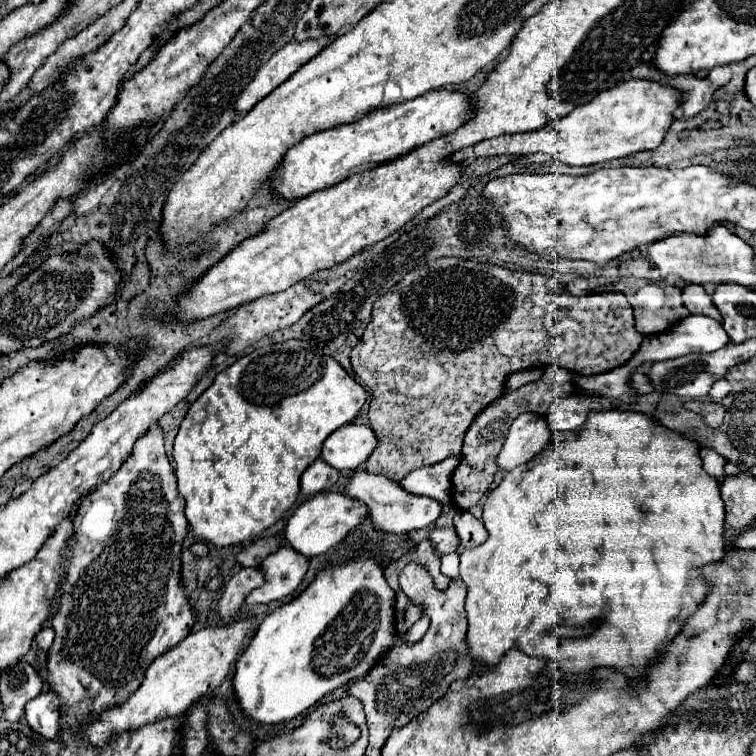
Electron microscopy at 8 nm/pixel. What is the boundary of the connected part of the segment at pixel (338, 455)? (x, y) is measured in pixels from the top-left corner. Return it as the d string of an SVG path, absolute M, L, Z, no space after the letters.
M344 425L322 445L322 459L338 471L354 471L374 451L378 439L368 425Z

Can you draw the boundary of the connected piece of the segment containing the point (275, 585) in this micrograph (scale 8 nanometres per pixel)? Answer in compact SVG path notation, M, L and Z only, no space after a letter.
M280 547L276 553L268 555L262 563L260 563L260 573L264 575L264 583L254 589L248 597L246 597L246 605L254 605L254 603L262 603L262 601L276 601L282 599L290 593L294 593L294 589L300 585L304 573L308 571L308 559L300 553L296 553L292 547Z

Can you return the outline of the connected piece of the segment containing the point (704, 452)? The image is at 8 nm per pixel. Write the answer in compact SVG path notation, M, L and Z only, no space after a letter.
M704 447L704 449L700 449L700 457L704 459L704 471L706 471L708 475L712 475L712 477L718 479L718 481L722 481L722 479L726 477L726 473L724 473L726 459L722 459L716 451Z

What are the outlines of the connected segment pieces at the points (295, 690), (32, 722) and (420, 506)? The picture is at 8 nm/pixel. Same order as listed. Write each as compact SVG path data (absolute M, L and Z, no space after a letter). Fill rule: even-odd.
M356 553L350 561L336 563L320 571L296 599L278 607L260 623L250 645L238 659L234 689L246 715L260 723L288 721L312 707L326 693L346 685L352 679L364 677L368 669L372 669L394 645L394 603L394 591L386 583L384 569L370 553ZM320 653L322 673L314 665L314 659Z
M52 691L40 693L32 701L26 703L26 723L42 735L44 739L56 739L58 737L58 721L60 721L60 701Z
M356 471L348 485L346 485L346 491L352 498L360 499L368 505L368 509L372 511L372 521L378 529L382 531L388 531L388 533L398 533L398 535L404 535L404 533L410 533L414 529L424 529L428 527L430 523L434 523L440 515L440 509L442 505L430 497L422 497L422 495L412 495L412 493L406 493L400 483L384 477L384 475L370 475L366 471Z

